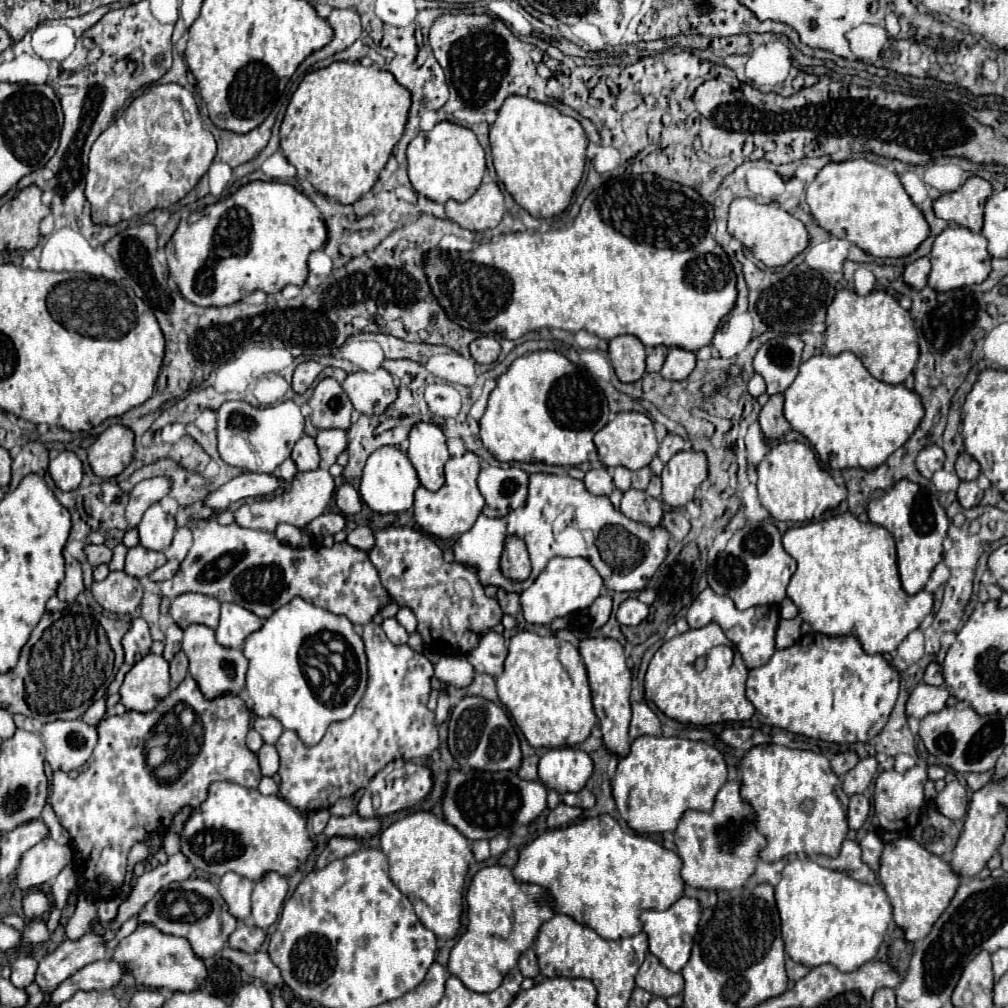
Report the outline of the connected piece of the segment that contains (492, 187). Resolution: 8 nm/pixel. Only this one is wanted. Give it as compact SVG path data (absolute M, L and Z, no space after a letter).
M496 182L480 184L474 196L468 198L466 202L456 200L446 202L446 216L472 232L482 232L486 228L498 226L504 212L506 212L504 196Z

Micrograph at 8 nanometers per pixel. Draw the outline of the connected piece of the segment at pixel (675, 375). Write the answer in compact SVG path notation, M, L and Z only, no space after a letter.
M670 348L660 374L666 380L684 380L696 368L696 354L684 348Z

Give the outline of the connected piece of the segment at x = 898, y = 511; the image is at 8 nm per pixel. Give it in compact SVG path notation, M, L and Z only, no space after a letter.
M900 480L884 492L884 498L868 502L868 518L894 536L898 552L898 572L906 594L918 594L920 590L924 590L932 570L942 560L942 540L948 530L948 516L936 496L910 480Z

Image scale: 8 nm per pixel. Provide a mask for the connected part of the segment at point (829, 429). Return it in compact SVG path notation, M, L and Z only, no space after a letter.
M842 352L838 356L820 354L802 362L796 380L784 392L784 416L794 430L810 440L820 460L830 468L874 470L884 464L886 458L910 438L910 434L914 434L916 426L924 418L924 406L914 390L908 390L904 384L892 386L876 380L856 354Z

